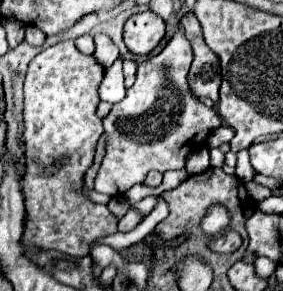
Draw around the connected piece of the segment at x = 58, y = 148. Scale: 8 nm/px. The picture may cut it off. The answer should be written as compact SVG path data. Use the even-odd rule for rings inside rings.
M60 41L42 53L38 53L26 71L24 79L24 141L26 141L26 175L22 179L24 203L26 203L26 247L56 249L68 257L80 259L86 257L90 245L106 235L118 233L118 219L108 211L106 205L92 203L82 193L82 179L88 165L92 165L94 147L102 129L102 119L96 115L100 103L98 87L104 77L104 69L96 63L94 57L82 55L74 41Z

